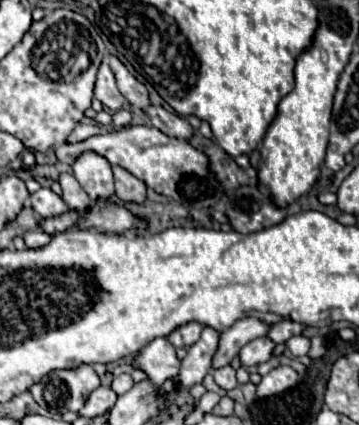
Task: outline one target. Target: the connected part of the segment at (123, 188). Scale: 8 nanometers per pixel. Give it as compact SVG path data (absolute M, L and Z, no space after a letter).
M112 167L112 169L114 169L114 181L116 181L116 195L128 203L144 203L146 183L142 183L128 171L122 171L122 167Z

